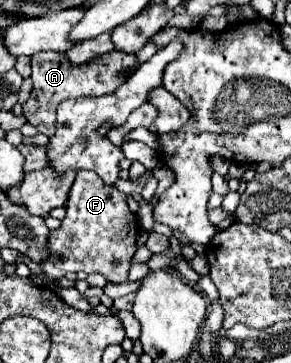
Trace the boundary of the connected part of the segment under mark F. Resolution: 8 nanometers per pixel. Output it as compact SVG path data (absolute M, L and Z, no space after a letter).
M79 171L69 191L67 215L61 227L49 235L49 251L55 257L49 257L41 267L53 279L85 271L101 273L111 283L127 283L139 233L141 225L127 205L127 195L103 183L93 171Z

